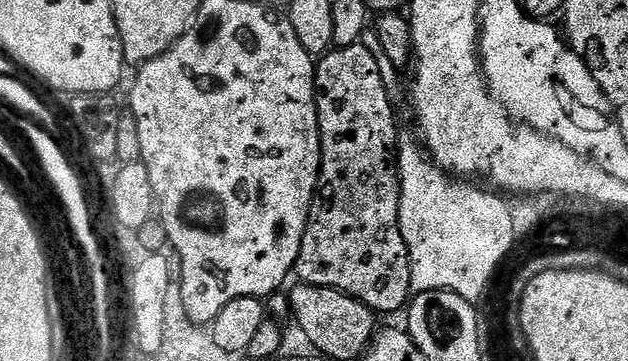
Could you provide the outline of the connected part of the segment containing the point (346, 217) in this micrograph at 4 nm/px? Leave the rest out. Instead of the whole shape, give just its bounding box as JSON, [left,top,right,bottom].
[295,43,414,315]

